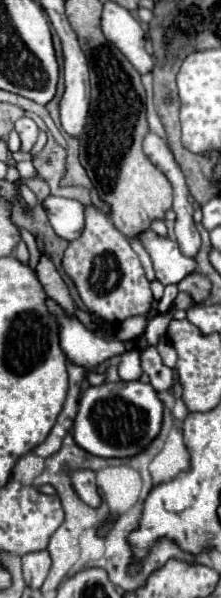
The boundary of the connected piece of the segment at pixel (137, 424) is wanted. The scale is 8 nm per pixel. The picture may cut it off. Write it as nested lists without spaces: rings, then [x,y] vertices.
[[[141,381],[103,383],[89,387],[79,397],[77,417],[73,421],[75,443],[97,457],[133,457],[143,451],[161,429],[163,403],[157,391]]]

